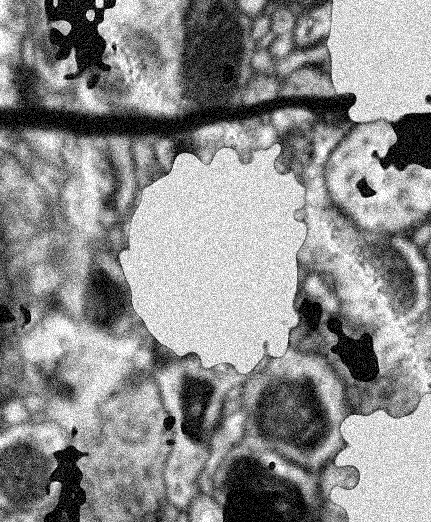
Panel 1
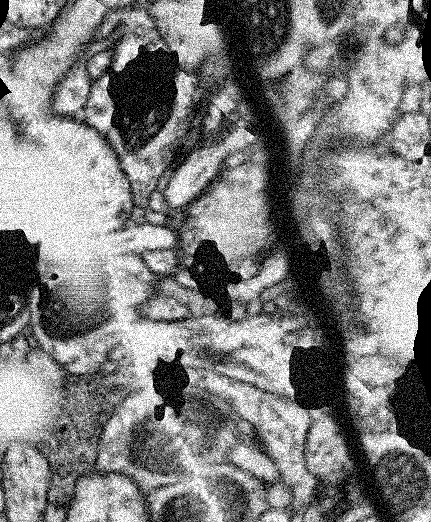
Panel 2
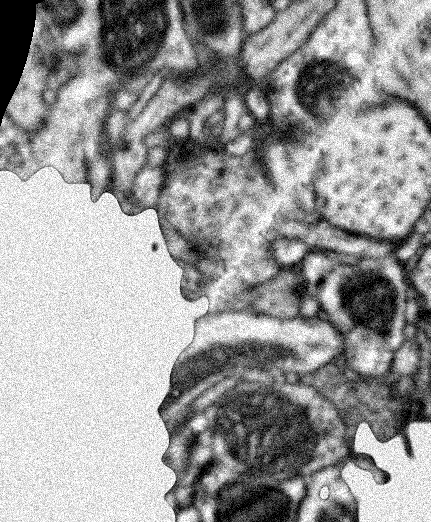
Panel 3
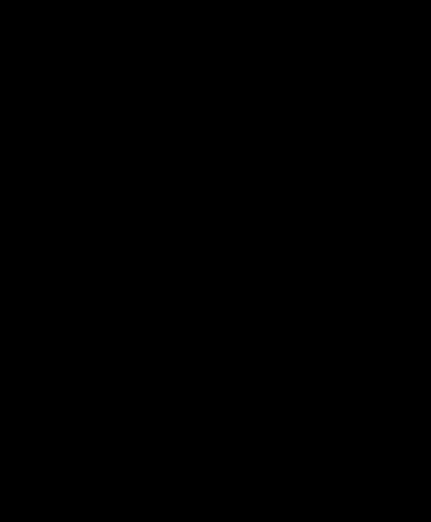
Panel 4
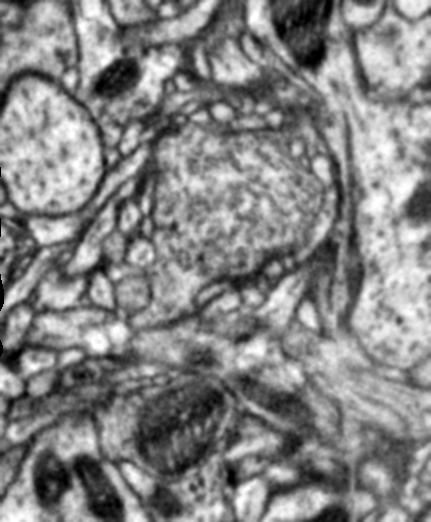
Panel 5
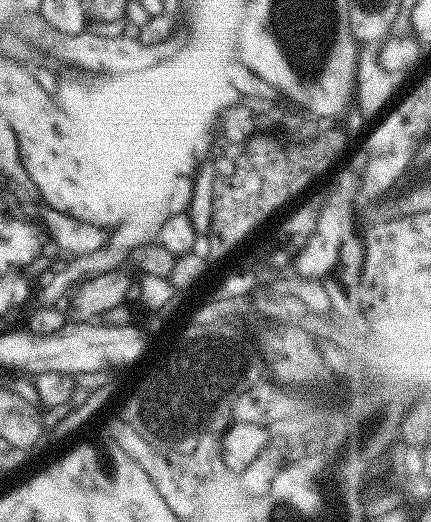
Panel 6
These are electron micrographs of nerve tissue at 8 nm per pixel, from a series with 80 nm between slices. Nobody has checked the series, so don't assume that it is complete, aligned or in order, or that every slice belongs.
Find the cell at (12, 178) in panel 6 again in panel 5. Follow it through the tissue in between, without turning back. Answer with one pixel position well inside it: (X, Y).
(47, 20)

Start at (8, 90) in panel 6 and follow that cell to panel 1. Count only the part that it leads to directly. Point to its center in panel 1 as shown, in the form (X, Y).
(388, 174)

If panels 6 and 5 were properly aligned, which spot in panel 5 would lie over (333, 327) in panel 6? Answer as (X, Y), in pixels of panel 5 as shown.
(312, 352)

